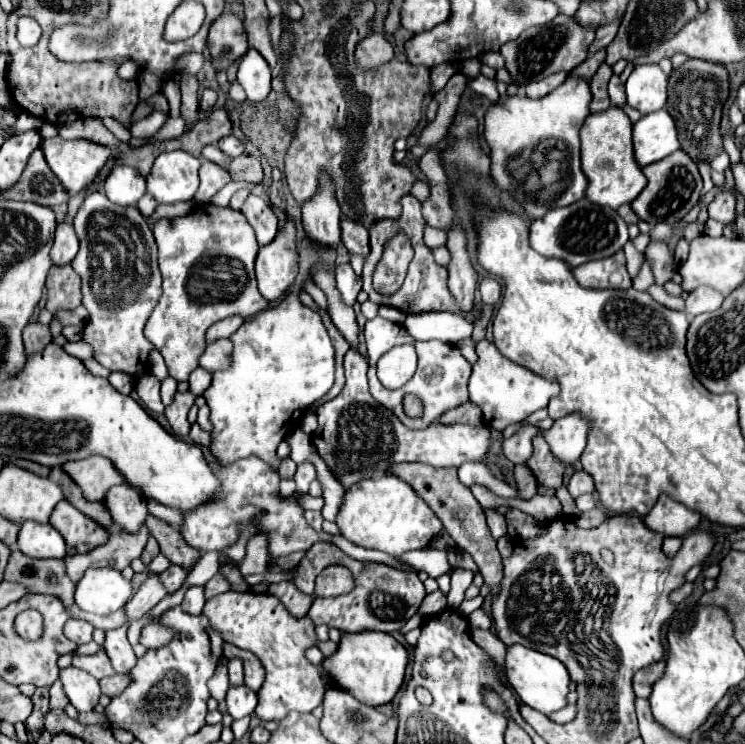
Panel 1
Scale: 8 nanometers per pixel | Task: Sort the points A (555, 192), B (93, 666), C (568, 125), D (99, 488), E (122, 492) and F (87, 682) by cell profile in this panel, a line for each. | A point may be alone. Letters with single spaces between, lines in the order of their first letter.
A C
B
D
E
F

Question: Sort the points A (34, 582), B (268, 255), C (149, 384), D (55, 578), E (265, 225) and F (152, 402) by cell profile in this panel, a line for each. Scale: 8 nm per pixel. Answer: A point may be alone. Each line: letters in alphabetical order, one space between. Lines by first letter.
A D
B
C F
E

